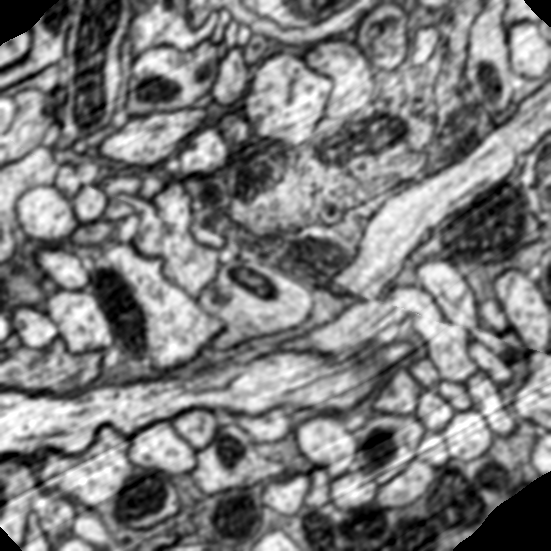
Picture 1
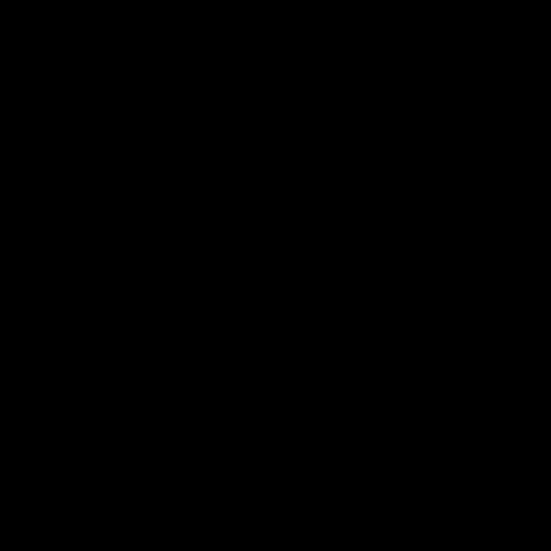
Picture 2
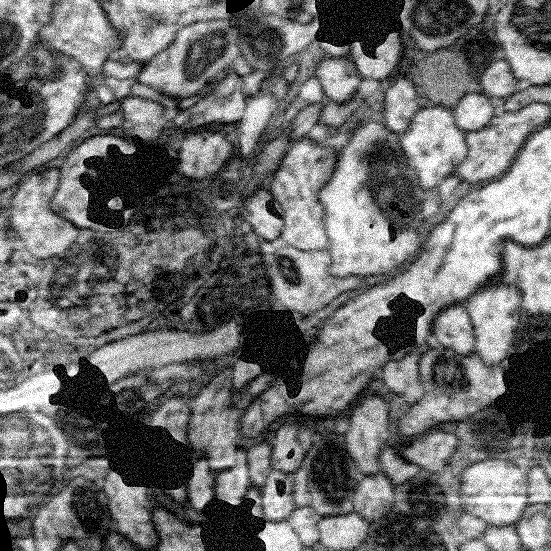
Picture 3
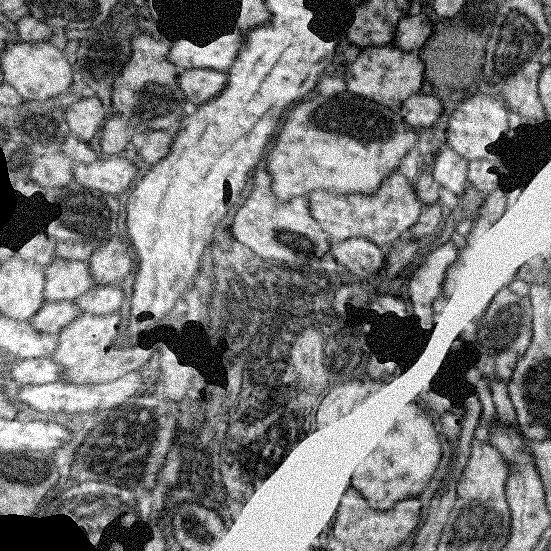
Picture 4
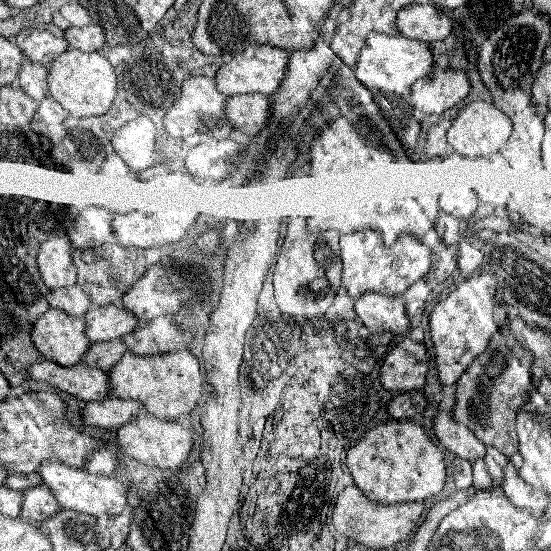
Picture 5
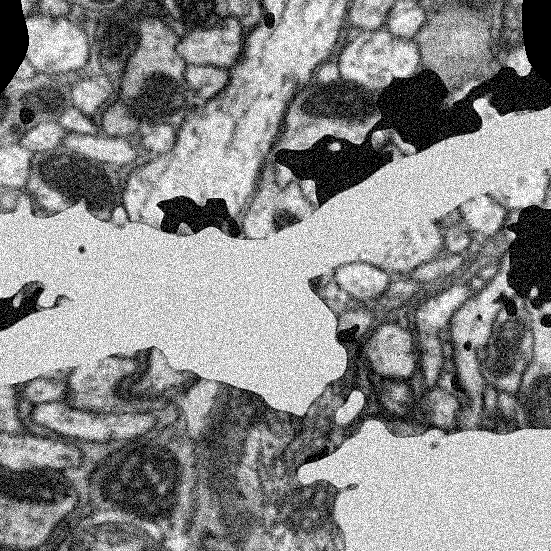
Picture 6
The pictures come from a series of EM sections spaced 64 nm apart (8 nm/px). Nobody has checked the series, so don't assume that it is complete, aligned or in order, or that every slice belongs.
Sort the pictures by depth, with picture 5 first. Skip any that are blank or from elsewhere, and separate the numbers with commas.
5, 1, 3, 4, 6

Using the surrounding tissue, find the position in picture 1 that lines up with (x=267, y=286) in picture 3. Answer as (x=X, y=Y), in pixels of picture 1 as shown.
(x=289, y=273)

